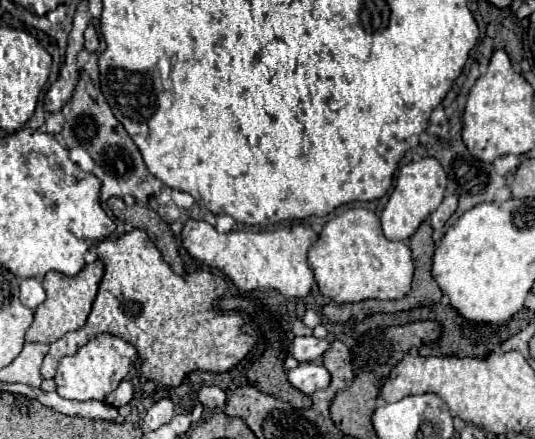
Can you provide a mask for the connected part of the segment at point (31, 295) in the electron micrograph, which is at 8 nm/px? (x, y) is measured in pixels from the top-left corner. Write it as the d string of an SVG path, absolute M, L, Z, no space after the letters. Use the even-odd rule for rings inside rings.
M29 277L21 281L21 303L29 309L37 309L45 301L45 289L37 277Z

